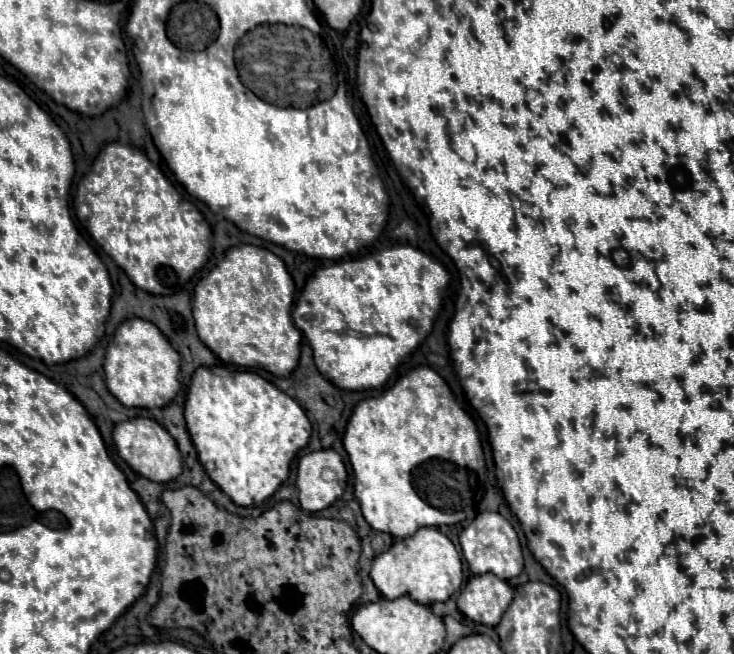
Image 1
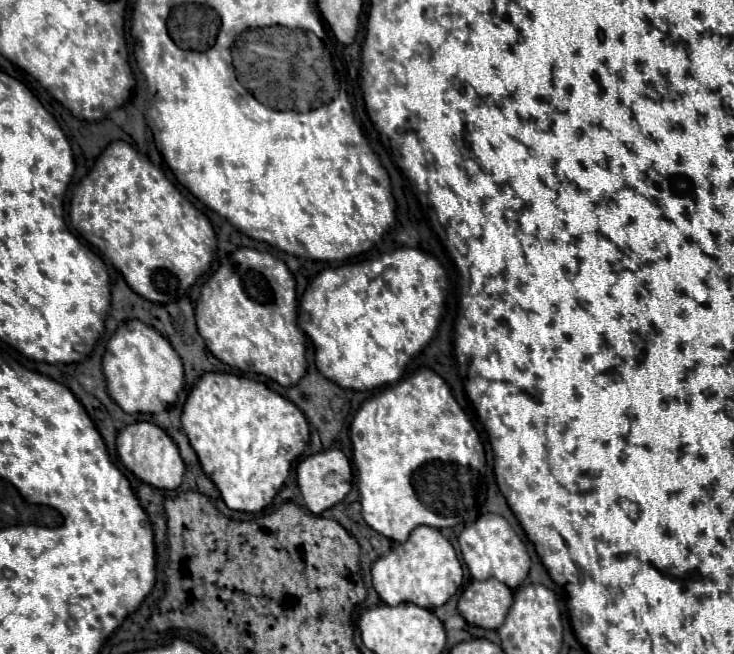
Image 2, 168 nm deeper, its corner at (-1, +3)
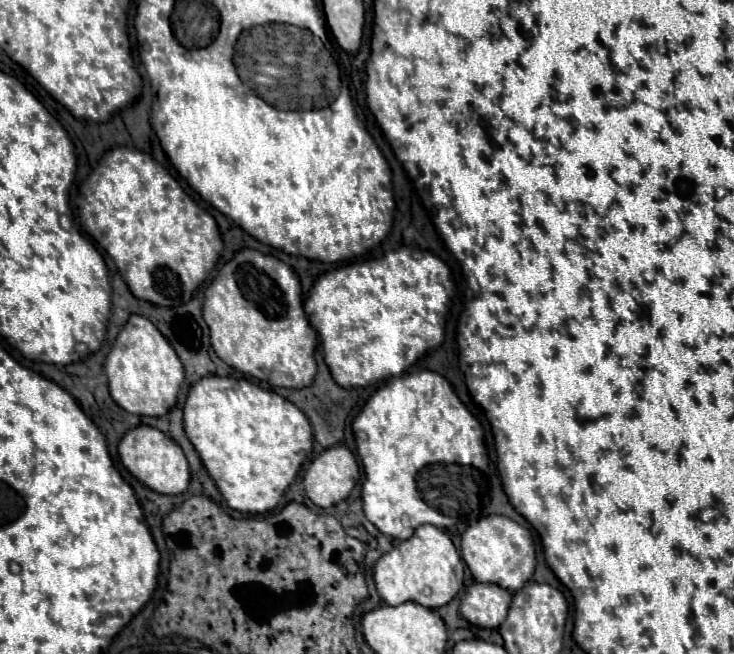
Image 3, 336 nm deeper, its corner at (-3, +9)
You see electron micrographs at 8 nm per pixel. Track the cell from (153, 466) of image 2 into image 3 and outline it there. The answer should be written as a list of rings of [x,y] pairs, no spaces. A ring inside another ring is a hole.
[[[137,425],[129,433],[125,433],[125,437],[119,441],[119,457],[133,477],[137,477],[141,483],[157,493],[177,495],[183,493],[189,485],[189,465],[183,449],[155,427]]]

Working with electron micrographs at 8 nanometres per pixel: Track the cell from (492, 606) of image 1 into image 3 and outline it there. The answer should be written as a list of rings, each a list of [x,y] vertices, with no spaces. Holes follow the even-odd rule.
[[[473,583],[461,599],[459,611],[477,627],[497,629],[509,611],[509,603],[511,593],[497,583]]]

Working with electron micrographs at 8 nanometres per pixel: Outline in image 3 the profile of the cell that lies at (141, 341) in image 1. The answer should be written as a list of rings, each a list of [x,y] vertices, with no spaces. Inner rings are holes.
[[[131,315],[107,355],[105,375],[109,379],[111,397],[117,405],[135,415],[159,417],[175,405],[179,387],[185,379],[185,369],[159,329],[147,317]]]

